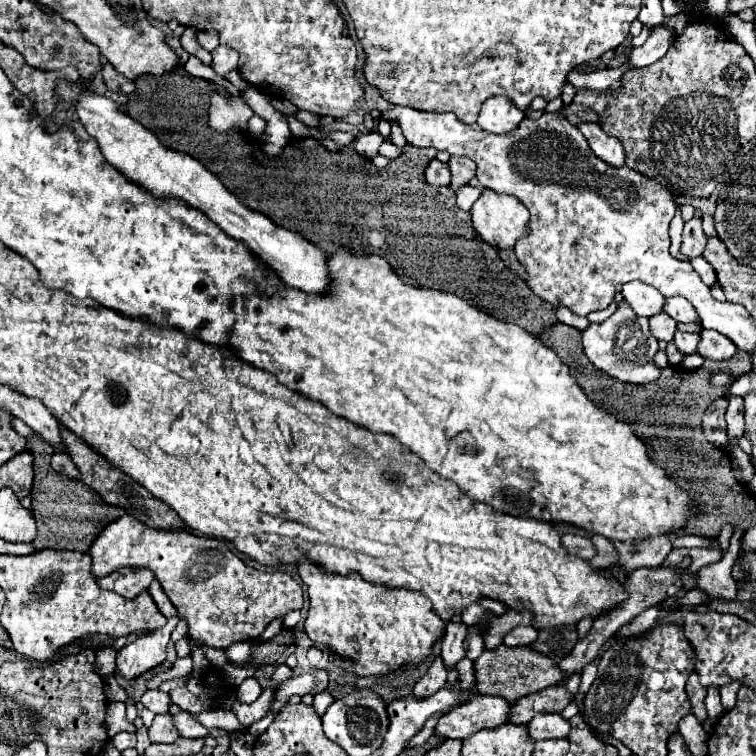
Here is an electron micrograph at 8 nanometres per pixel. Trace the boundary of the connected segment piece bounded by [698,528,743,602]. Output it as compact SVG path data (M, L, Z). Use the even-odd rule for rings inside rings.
M736 528L732 538L730 539L730 546L728 552L724 552L722 560L716 562L716 564L710 564L710 566L704 566L698 574L700 574L700 590L704 590L708 594L708 598L714 598L714 600L734 600L736 598L736 592L738 592L738 586L732 578L732 564L734 564L734 558L738 556L740 552L740 539L743 535L740 528Z

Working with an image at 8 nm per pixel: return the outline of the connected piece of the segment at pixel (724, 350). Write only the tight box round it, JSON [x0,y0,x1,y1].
[698,330,736,362]

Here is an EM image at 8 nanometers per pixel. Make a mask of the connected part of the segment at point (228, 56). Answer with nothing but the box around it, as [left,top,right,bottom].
[212,46,238,76]

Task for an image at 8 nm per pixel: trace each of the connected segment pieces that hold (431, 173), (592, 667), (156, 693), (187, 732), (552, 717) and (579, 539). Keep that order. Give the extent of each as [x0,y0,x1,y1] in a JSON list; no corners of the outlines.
[[426,160,450,186],[579,662,597,695],[142,690,170,714],[174,712,208,738],[528,714,570,742],[562,534,596,560]]

